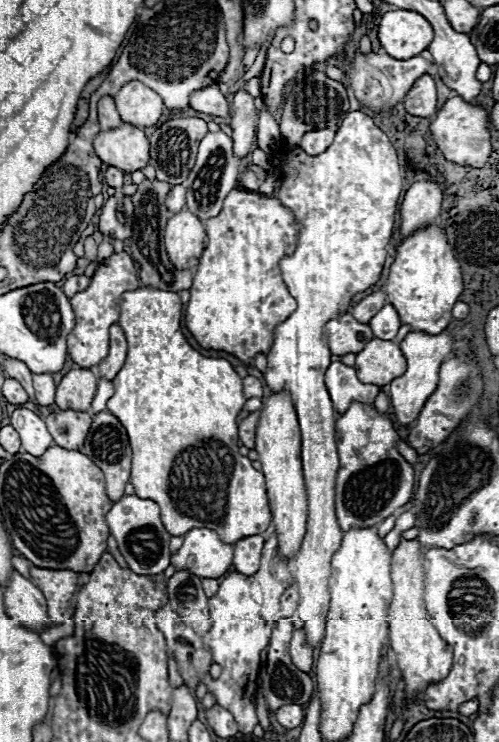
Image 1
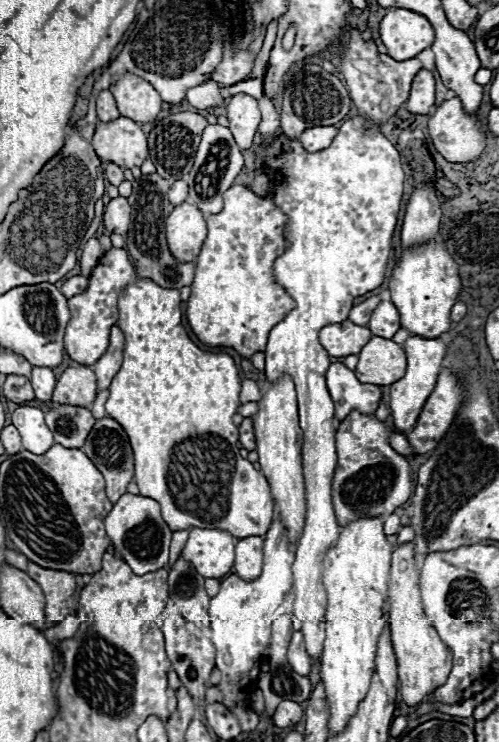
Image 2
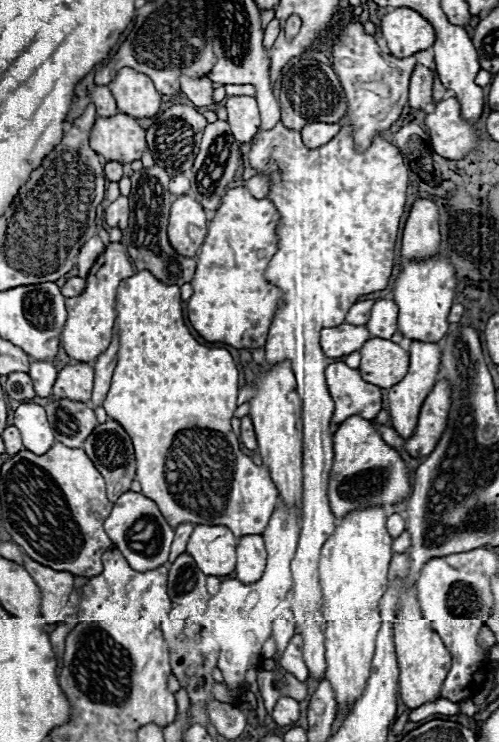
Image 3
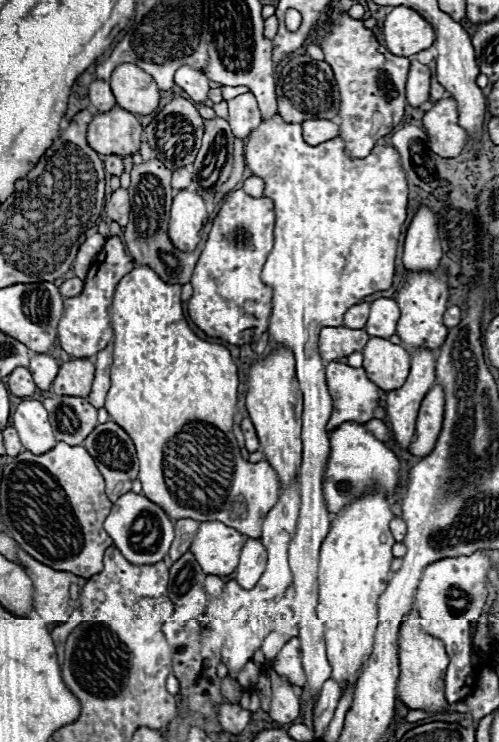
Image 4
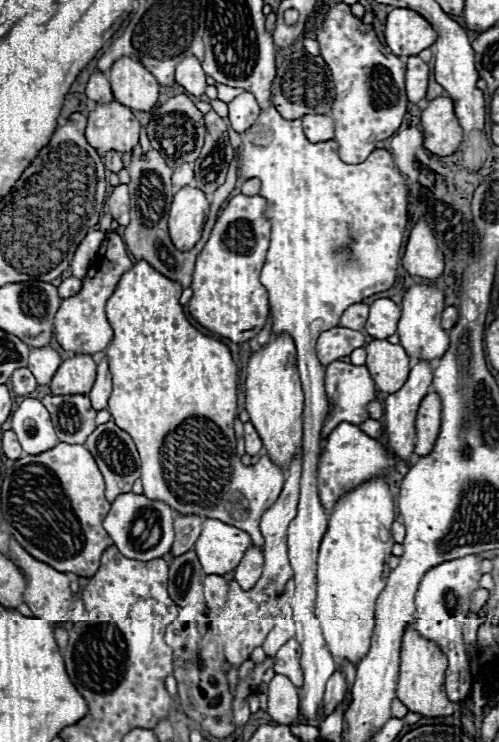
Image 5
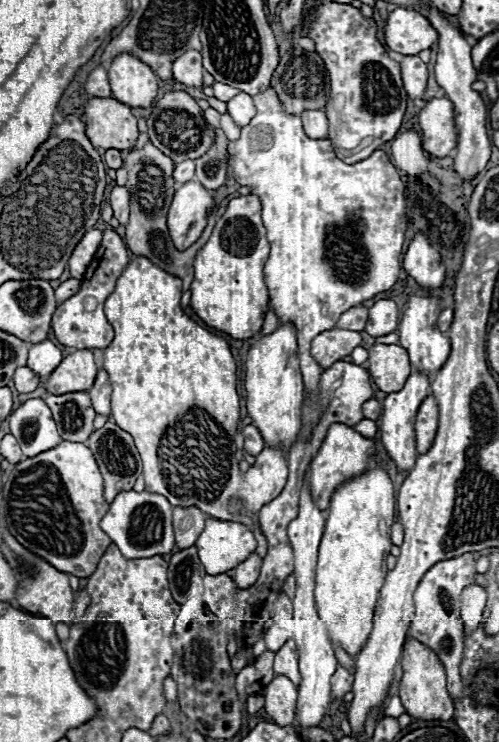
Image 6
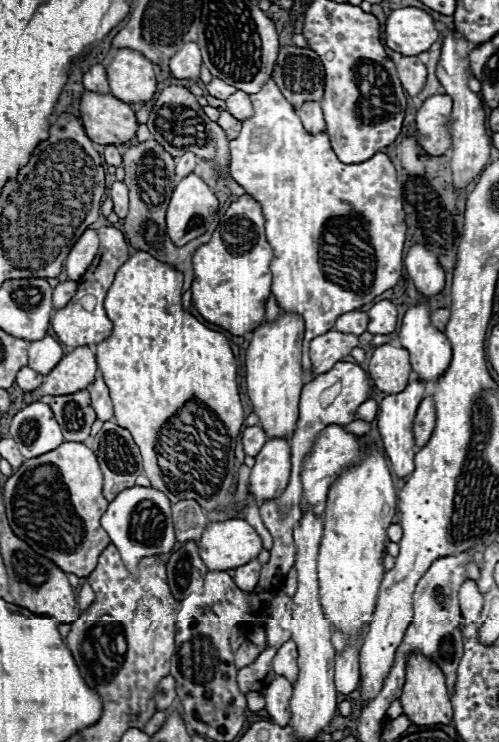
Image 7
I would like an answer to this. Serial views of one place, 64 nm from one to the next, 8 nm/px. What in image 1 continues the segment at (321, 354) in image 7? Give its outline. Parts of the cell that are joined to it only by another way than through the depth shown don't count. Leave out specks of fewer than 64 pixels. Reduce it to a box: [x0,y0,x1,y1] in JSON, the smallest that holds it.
[326,314,374,356]

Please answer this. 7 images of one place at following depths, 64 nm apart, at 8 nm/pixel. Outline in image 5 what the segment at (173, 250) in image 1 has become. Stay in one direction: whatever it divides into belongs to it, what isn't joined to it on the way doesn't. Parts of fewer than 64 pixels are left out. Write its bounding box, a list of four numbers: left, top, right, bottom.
[168,186,208,252]

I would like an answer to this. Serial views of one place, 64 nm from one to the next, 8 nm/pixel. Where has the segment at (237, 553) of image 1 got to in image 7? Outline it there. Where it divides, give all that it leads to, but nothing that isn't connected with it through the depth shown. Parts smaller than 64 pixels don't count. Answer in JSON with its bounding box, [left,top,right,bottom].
[234,558,260,592]

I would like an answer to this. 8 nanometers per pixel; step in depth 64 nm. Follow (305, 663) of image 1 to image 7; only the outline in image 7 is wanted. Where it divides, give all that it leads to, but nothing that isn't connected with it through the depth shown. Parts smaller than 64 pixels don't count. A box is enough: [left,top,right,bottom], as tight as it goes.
[274,640,298,682]

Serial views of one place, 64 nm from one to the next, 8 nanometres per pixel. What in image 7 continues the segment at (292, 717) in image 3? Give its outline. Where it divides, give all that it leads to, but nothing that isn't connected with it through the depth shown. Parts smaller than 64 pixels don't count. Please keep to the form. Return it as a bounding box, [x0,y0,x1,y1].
[266,676,292,726]

